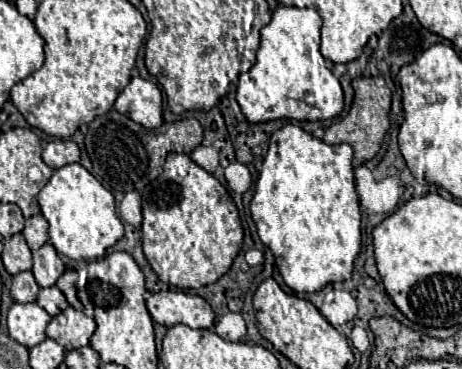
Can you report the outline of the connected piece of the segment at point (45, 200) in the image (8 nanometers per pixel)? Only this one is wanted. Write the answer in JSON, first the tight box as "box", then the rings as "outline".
{"box":[37,163,123,261],"outline":[[[81,163],[53,171],[53,177],[37,195],[41,213],[49,223],[49,237],[55,249],[75,261],[103,257],[123,237],[123,223],[115,211],[115,197]]]}

